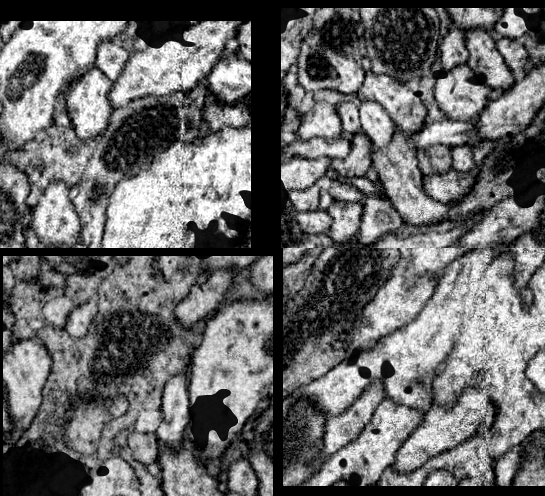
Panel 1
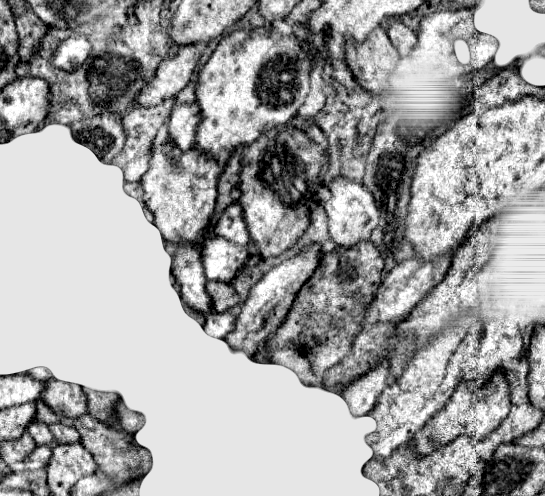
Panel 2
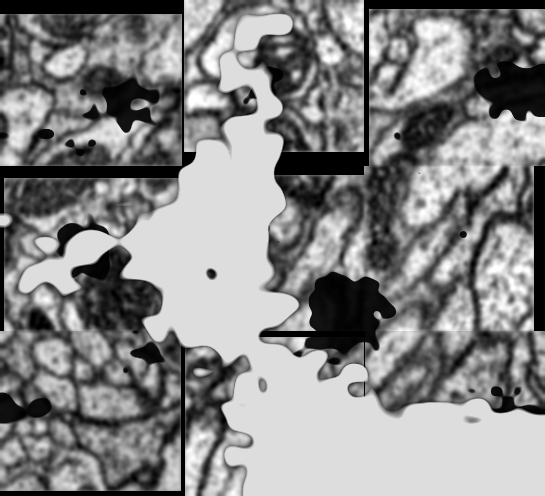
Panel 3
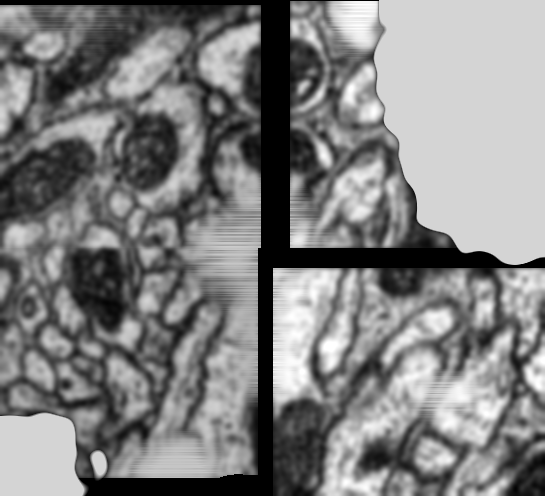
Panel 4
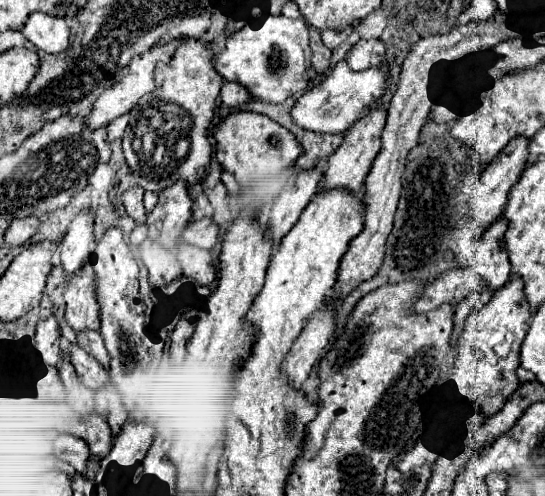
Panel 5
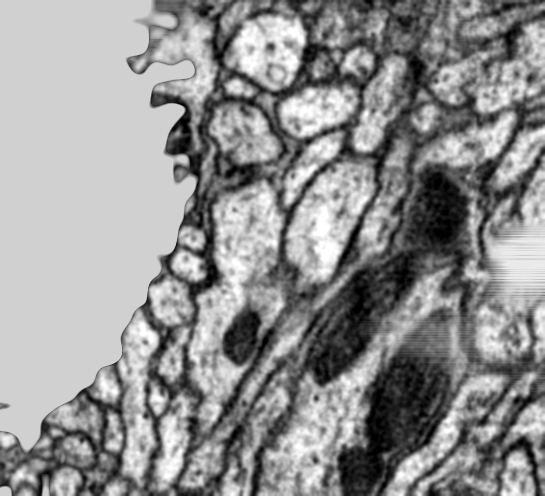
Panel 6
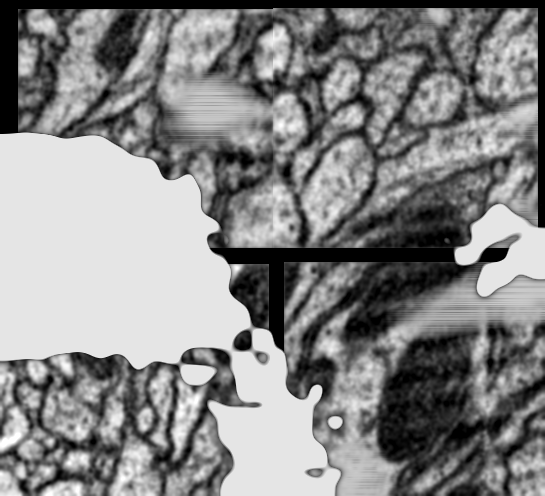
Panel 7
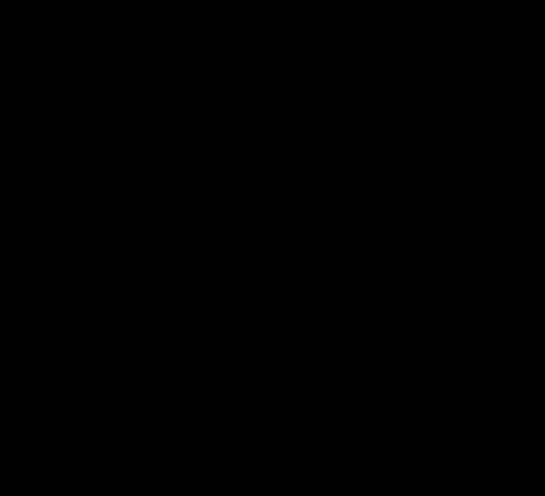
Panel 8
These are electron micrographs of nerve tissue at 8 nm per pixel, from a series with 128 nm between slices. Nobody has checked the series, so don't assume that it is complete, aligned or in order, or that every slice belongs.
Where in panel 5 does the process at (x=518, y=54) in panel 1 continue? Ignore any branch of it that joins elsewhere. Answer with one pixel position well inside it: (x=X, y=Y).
(x=185, y=329)

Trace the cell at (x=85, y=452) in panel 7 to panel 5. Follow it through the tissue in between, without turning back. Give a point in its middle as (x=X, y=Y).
(x=69, y=448)

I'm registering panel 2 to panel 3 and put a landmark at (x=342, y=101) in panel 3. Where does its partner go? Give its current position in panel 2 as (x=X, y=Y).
(x=340, y=115)

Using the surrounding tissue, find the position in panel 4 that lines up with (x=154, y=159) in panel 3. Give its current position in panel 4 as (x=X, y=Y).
(x=142, y=149)

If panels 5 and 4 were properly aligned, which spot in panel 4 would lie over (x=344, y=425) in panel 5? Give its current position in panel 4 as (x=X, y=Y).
(x=344, y=444)

